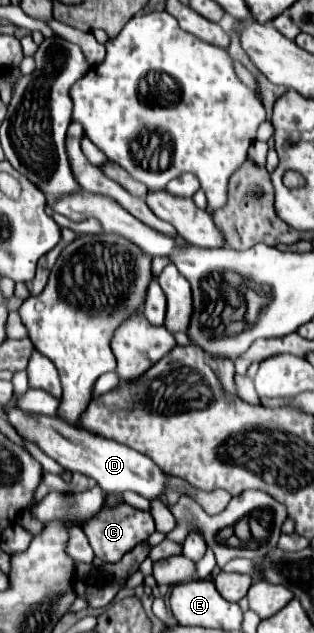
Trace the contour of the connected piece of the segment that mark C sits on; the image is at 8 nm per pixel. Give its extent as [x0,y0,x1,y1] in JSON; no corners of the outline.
[82,503,156,563]

